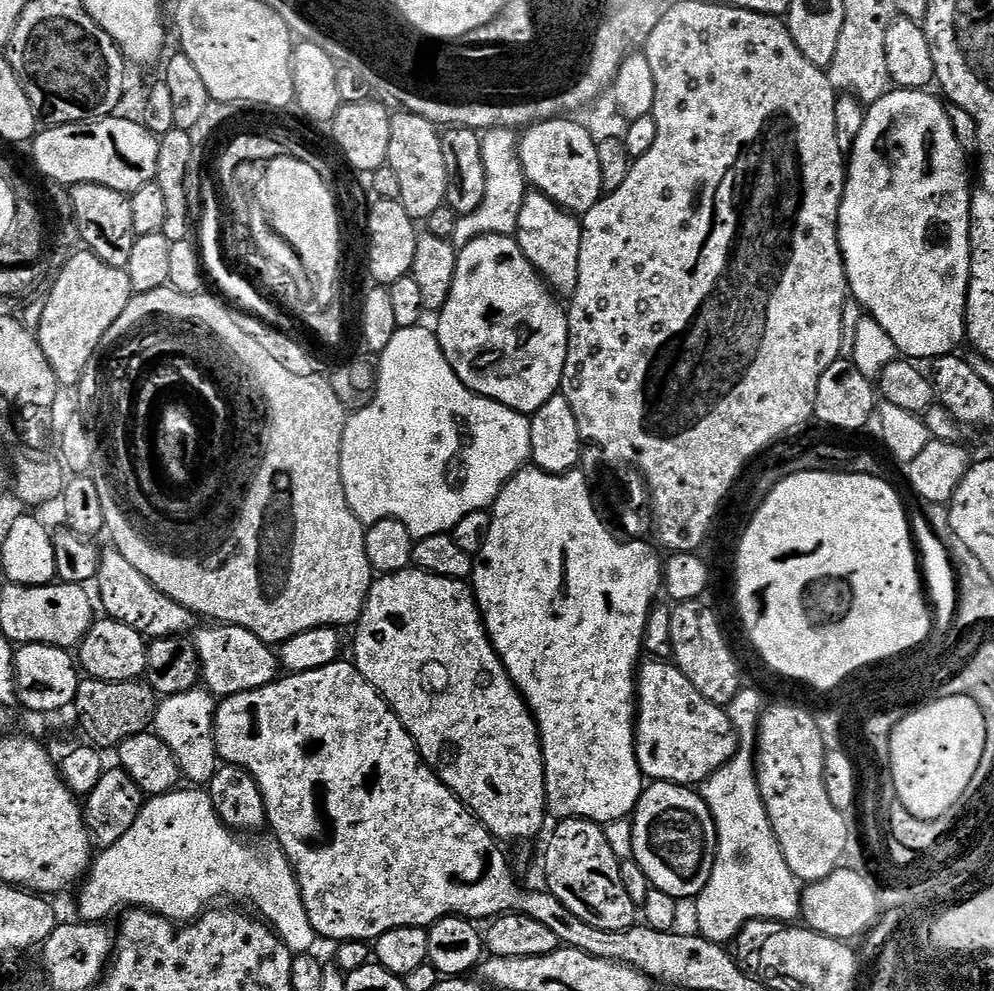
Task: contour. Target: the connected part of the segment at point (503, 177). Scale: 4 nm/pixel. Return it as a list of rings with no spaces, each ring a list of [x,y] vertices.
[[[491,128],[481,135],[482,160],[486,169],[486,198],[478,210],[462,216],[454,228],[452,245],[459,252],[480,235],[515,235],[528,183],[521,168],[519,137],[513,129]]]

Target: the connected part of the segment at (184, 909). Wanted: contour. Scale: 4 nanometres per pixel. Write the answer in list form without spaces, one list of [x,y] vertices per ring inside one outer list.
[[[177,790],[145,799],[144,808],[138,818],[134,818],[134,826],[130,826],[130,830],[126,830],[126,834],[122,834],[122,838],[118,838],[114,846],[103,849],[102,852],[108,860],[132,860],[132,872],[124,864],[93,863],[79,889],[79,919],[86,924],[107,921],[106,918],[111,912],[119,913],[125,907],[123,904],[132,892],[132,908],[156,912],[173,922],[191,922],[213,907],[216,901],[212,900],[219,896],[233,896],[236,900],[253,904],[264,923],[280,937],[280,941],[293,954],[311,953],[315,949],[312,947],[318,943],[318,937],[314,926],[310,926],[310,918],[306,918],[306,906],[302,902],[300,887],[286,854],[279,846],[271,846],[272,848],[263,852],[258,845],[247,844],[243,835],[233,832],[218,818],[207,791],[192,791],[196,792]]]

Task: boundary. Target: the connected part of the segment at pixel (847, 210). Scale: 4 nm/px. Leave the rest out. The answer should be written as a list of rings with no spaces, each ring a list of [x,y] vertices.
[[[896,88],[889,90],[880,100],[867,105],[865,122],[858,138],[853,144],[850,159],[846,164],[844,181],[844,197],[838,218],[838,238],[842,258],[846,266],[846,278],[851,299],[861,305],[863,311],[890,336],[897,353],[913,362],[931,362],[940,356],[950,356],[956,348],[966,340],[964,315],[968,305],[968,283],[970,282],[970,266],[972,265],[972,194],[973,185],[968,185],[968,162],[962,146],[958,146],[958,134],[954,134],[954,126],[950,126],[950,114],[945,101],[939,95],[931,96],[931,91],[915,88]]]

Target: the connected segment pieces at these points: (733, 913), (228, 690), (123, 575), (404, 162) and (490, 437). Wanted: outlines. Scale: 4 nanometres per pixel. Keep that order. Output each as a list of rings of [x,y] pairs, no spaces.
[[[748,686],[741,687],[738,695],[736,695],[729,704],[726,706],[726,711],[730,722],[736,728],[736,735],[738,737],[738,747],[734,758],[730,758],[730,762],[726,762],[726,766],[722,766],[716,773],[711,776],[710,779],[704,781],[699,785],[698,791],[703,796],[706,806],[710,810],[710,814],[714,818],[716,823],[716,861],[714,862],[714,870],[710,874],[710,882],[706,882],[706,886],[701,890],[700,895],[695,897],[694,905],[696,904],[696,924],[698,927],[699,935],[705,936],[710,942],[715,944],[723,944],[725,946],[731,945],[731,940],[747,926],[751,920],[780,920],[776,922],[796,922],[801,919],[802,913],[800,910],[800,902],[802,899],[802,884],[797,880],[796,876],[790,870],[790,866],[786,866],[786,858],[782,854],[782,850],[778,846],[778,838],[774,834],[772,829],[772,823],[770,818],[766,814],[766,806],[762,802],[762,794],[760,793],[760,787],[756,781],[756,757],[754,755],[754,749],[758,744],[758,729],[760,727],[760,717],[765,711],[766,704],[760,701],[760,696],[754,689],[748,688]]]
[[[217,623],[208,627],[212,628],[201,627],[195,633],[194,643],[200,659],[203,687],[213,696],[217,698],[233,696],[276,683],[281,675],[282,665],[273,645],[266,643],[265,640],[259,640],[254,634],[250,634],[250,630],[237,624]]]
[[[108,546],[108,549],[105,547],[100,553],[94,588],[98,593],[99,607],[101,604],[108,611],[105,612],[107,619],[122,622],[130,626],[130,630],[138,630],[138,634],[142,634],[149,641],[166,639],[169,636],[183,637],[197,627],[196,613],[159,592],[149,580],[138,574],[138,570],[134,570],[134,566],[130,566],[130,562],[126,562],[126,558],[122,558],[122,554],[114,546]]]
[[[396,110],[390,122],[390,150],[387,168],[398,177],[400,204],[417,222],[427,222],[434,210],[445,207],[448,198],[448,171],[444,138],[439,127],[418,114]]]
[[[417,326],[414,328],[397,328],[394,338],[390,338],[390,346],[386,346],[386,350],[382,350],[378,354],[378,371],[376,373],[376,396],[366,405],[365,408],[356,408],[355,411],[344,421],[344,433],[342,434],[342,454],[340,455],[340,469],[342,470],[342,486],[346,490],[346,502],[350,502],[350,510],[359,518],[365,526],[371,526],[382,522],[383,520],[397,520],[402,522],[402,526],[406,526],[406,530],[410,530],[413,541],[421,540],[422,538],[430,538],[434,534],[442,534],[443,532],[451,533],[454,526],[458,526],[458,522],[462,522],[462,518],[466,518],[466,514],[474,514],[491,509],[495,504],[498,494],[504,488],[504,483],[512,477],[513,474],[520,471],[529,463],[532,447],[530,446],[530,426],[531,419],[523,412],[516,412],[510,406],[502,406],[498,402],[494,402],[490,398],[480,396],[476,392],[470,391],[462,382],[462,378],[458,378],[458,374],[454,374],[454,370],[450,366],[450,362],[446,362],[446,354],[442,354],[442,346],[438,342],[435,331],[431,327]]]

